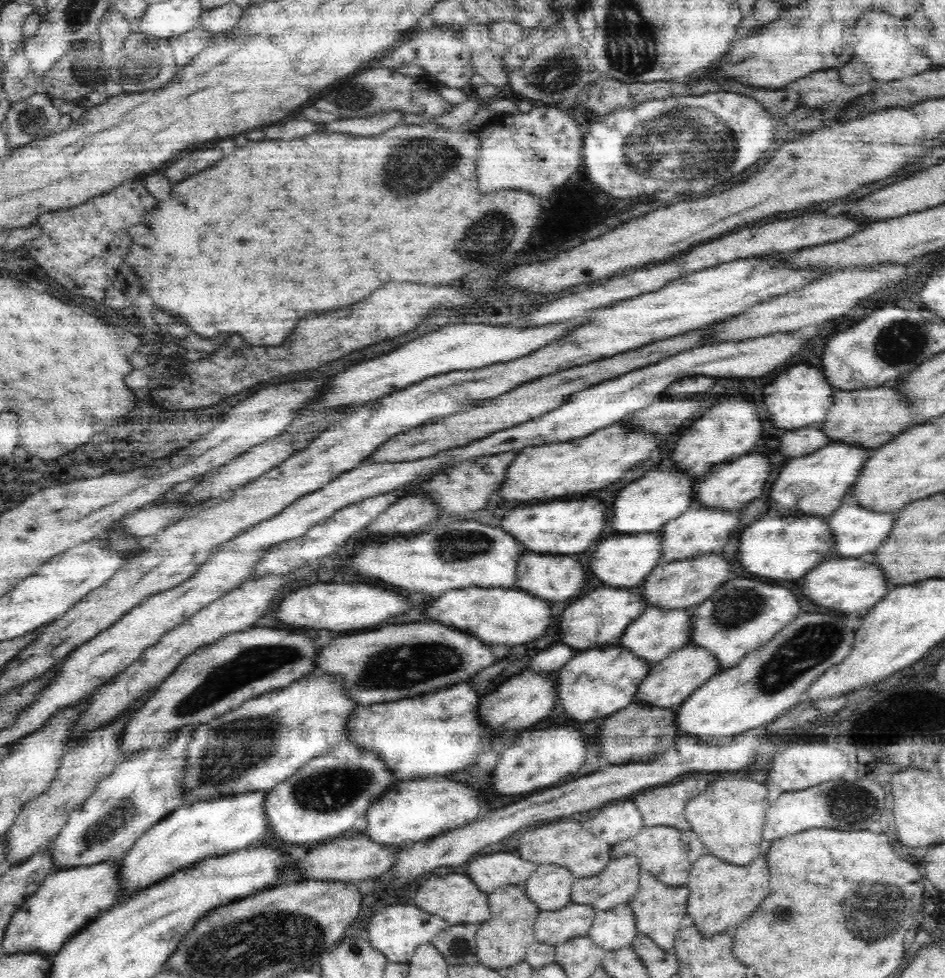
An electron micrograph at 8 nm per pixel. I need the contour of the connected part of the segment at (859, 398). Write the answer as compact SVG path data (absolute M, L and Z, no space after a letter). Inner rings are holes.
M890 386L849 391L836 390L833 398L832 410L828 412L826 422L820 426L820 429L824 429L824 433L832 440L874 448L894 440L914 422L910 402L896 388Z

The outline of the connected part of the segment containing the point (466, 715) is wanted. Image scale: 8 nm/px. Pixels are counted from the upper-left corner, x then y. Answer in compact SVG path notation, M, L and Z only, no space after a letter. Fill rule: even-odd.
M468 682L448 689L372 705L360 705L348 720L346 738L362 749L380 754L392 768L392 778L448 774L476 764L480 754L492 750L492 736L478 717L482 695Z

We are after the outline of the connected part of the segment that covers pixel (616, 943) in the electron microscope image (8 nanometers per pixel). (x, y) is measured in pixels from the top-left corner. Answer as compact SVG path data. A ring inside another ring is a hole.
M624 903L597 911L587 935L596 945L611 951L630 946L638 934L634 911L629 903Z

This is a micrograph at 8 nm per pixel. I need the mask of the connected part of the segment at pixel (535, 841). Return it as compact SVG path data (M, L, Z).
M564 820L544 828L530 828L520 839L520 857L524 860L537 862L540 865L558 864L570 870L575 879L592 876L604 870L610 862L610 846L594 833L584 828L584 820Z

